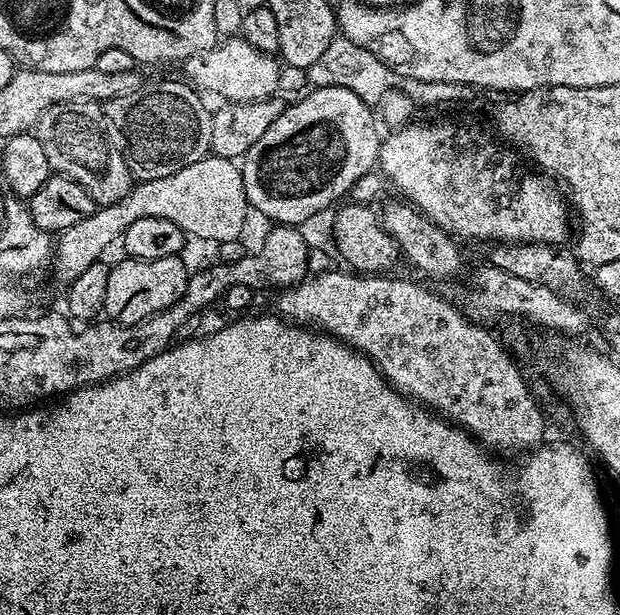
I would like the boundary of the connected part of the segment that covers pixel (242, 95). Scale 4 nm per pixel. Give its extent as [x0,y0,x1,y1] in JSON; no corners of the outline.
[183,39,282,102]

